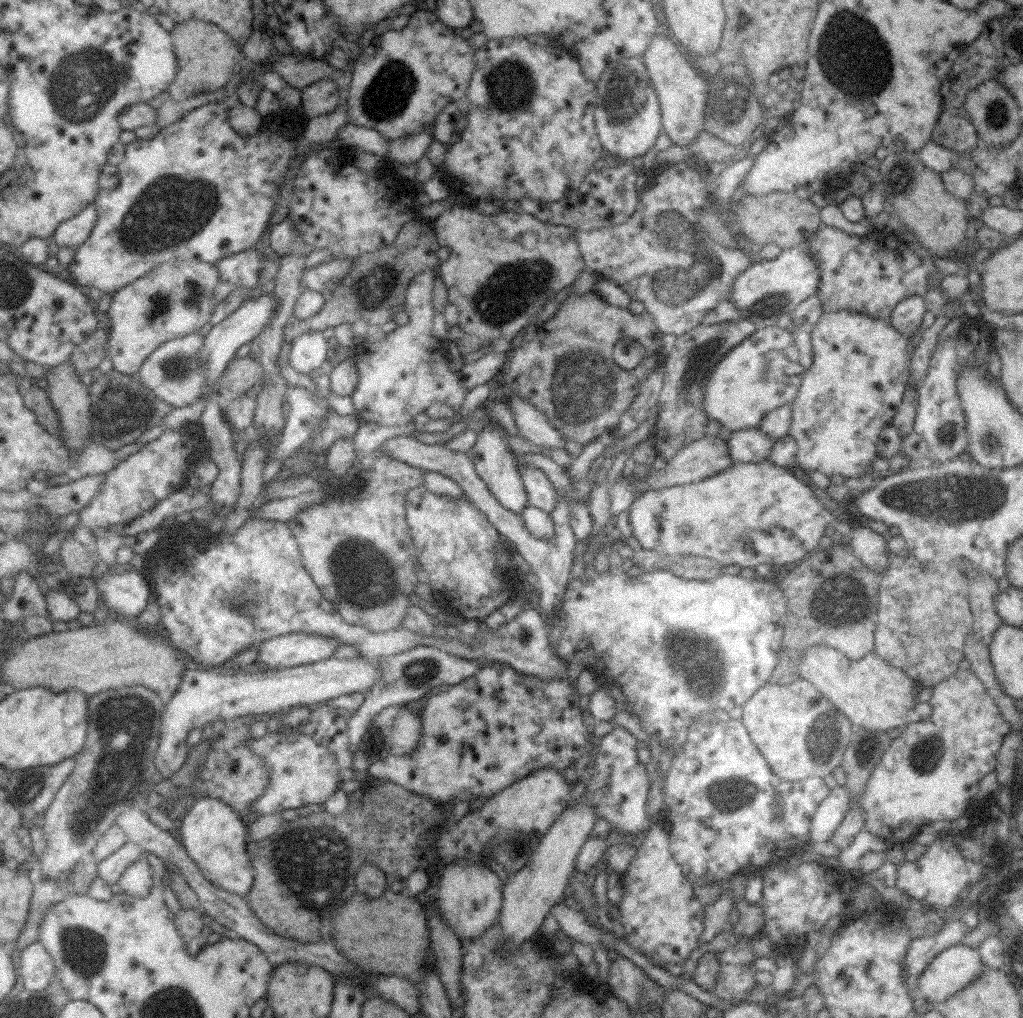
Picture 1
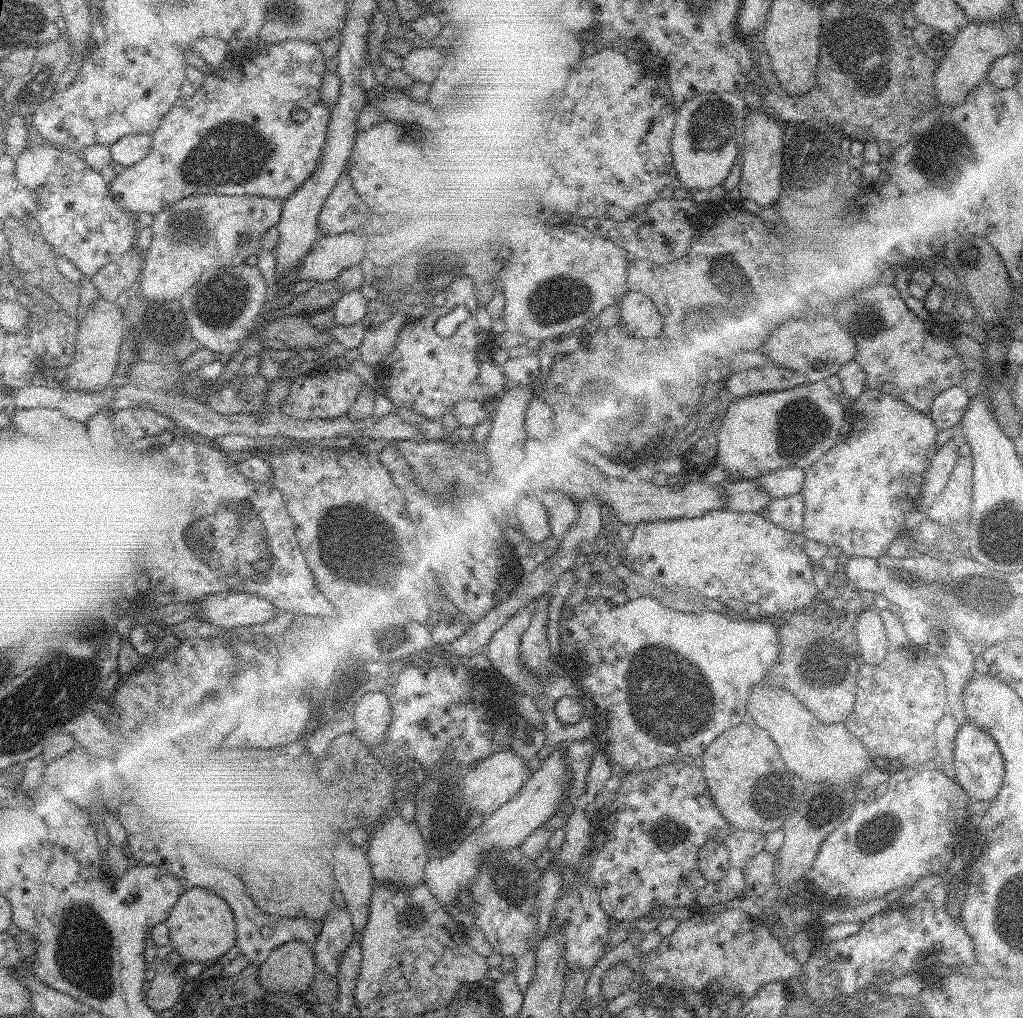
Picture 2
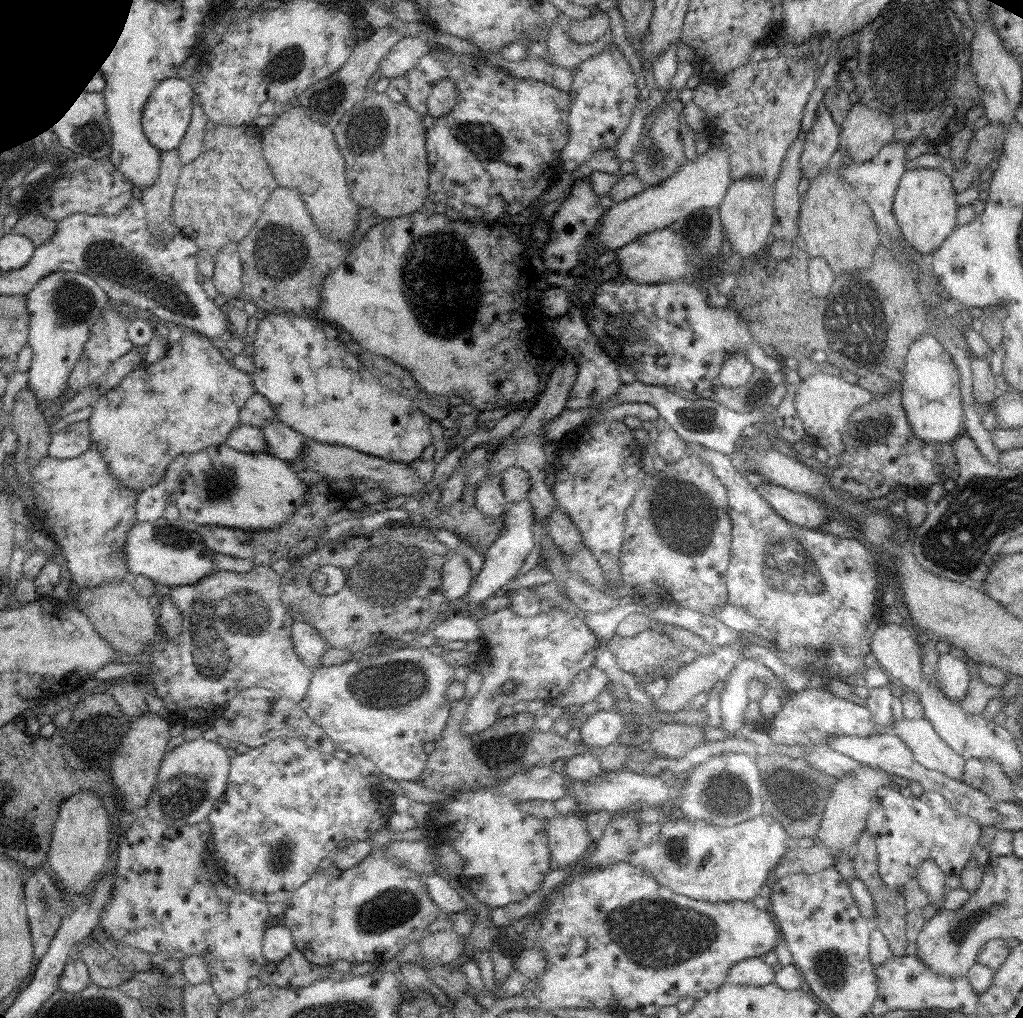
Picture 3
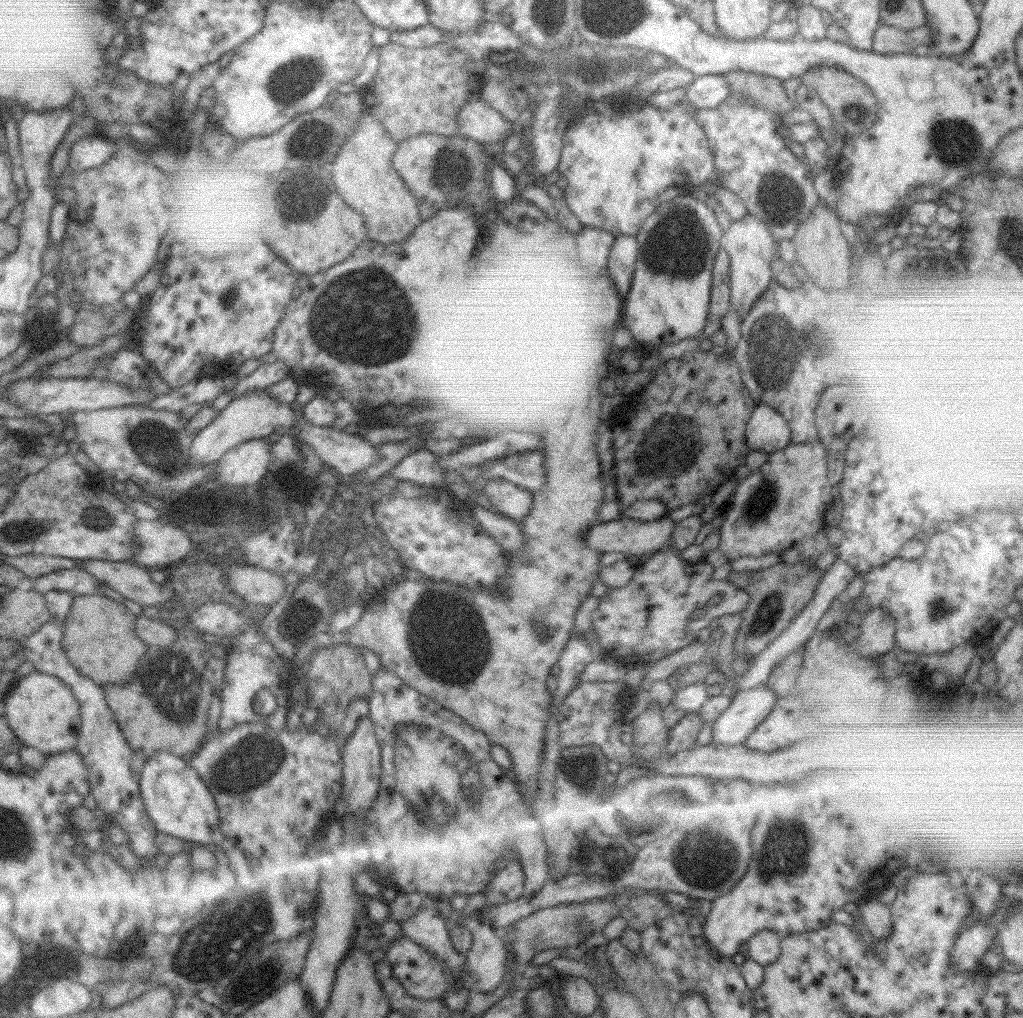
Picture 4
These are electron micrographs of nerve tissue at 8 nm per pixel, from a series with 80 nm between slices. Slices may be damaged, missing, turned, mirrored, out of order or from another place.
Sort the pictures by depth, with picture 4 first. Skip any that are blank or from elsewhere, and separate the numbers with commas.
4, 2, 3, 1

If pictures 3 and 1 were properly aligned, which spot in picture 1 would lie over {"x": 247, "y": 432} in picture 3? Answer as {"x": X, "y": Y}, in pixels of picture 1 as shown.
{"x": 775, "y": 432}

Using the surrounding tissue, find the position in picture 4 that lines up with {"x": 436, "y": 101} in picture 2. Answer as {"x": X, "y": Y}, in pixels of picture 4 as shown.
{"x": 920, "y": 650}

